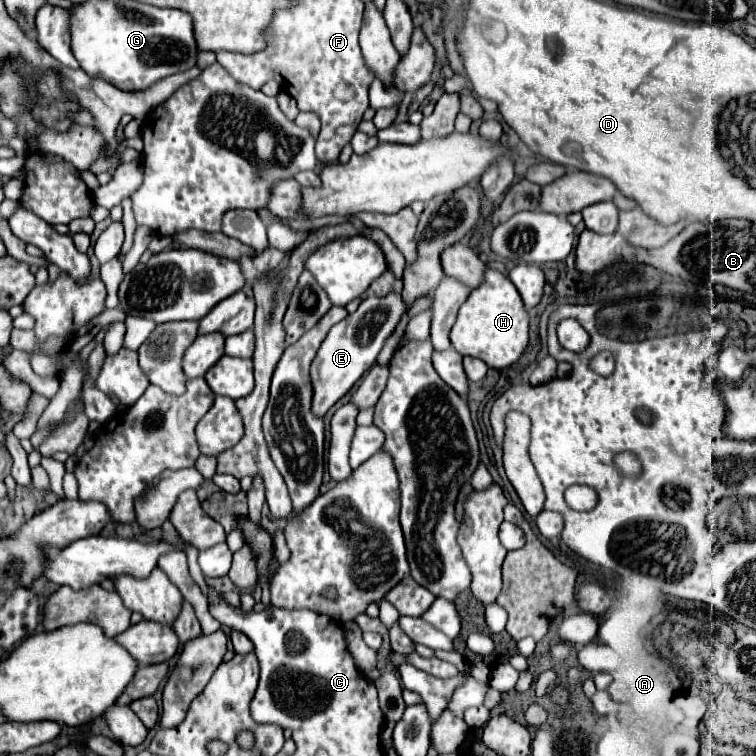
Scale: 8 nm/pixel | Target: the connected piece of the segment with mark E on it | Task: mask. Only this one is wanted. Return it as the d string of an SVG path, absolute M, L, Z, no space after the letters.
M387 293L385 297L367 297L361 301L359 309L353 315L347 315L343 321L331 327L329 335L321 343L319 353L311 363L311 381L315 389L313 413L323 417L331 405L335 405L359 379L367 373L383 349L385 341L397 329L401 317L407 313L407 303L401 293Z

